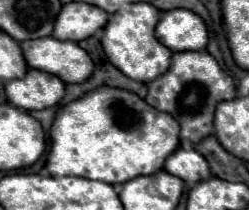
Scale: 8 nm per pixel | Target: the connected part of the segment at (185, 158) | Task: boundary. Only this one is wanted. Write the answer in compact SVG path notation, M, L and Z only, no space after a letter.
M179 147L173 155L167 157L165 171L187 183L199 183L199 179L211 177L207 159L195 149L183 149L183 147Z

